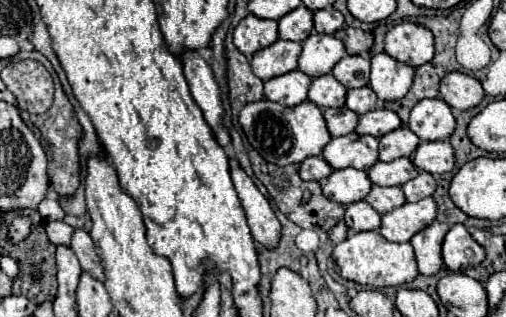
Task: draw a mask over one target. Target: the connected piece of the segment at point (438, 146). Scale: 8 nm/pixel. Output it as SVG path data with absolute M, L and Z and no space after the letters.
M422 141L412 161L418 169L432 175L448 173L454 167L454 149L450 141Z

